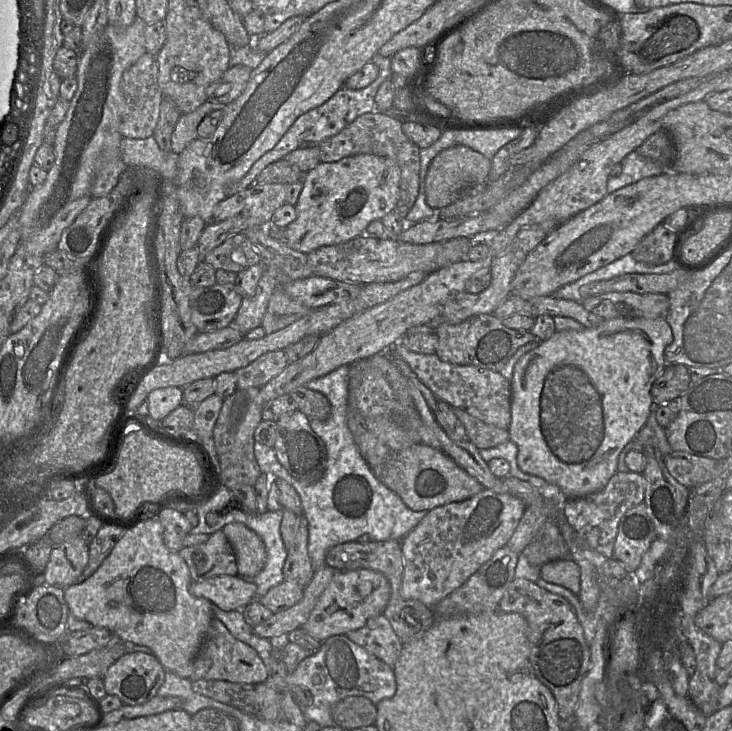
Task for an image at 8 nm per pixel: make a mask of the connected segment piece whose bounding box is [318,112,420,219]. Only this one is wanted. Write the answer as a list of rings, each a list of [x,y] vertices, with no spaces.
[[[381,112],[365,113],[338,134],[318,144],[324,163],[357,154],[374,154],[395,161],[400,167],[400,195],[396,213],[406,219],[419,194],[420,148],[403,132],[402,122]]]

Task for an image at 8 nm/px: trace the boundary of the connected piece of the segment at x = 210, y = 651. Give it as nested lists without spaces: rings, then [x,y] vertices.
[[[214,617],[194,659],[193,673],[189,679],[191,681],[223,680],[232,683],[256,684],[264,683],[268,676],[267,668],[257,651],[236,639],[223,622]]]

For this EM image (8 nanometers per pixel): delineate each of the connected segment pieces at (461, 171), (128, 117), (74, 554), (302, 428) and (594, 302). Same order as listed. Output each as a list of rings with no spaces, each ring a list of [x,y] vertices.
[[[455,145],[438,153],[426,176],[426,202],[434,209],[442,209],[470,190],[488,182],[491,159],[464,145]]]
[[[150,54],[141,56],[134,65],[123,73],[121,90],[123,112],[118,132],[126,138],[147,138],[153,136],[160,116],[163,93],[158,85],[159,67],[157,60]]]
[[[80,536],[54,545],[44,571],[47,585],[67,588],[77,583],[89,559],[89,545]]]
[[[302,411],[276,418],[278,435],[274,444],[279,462],[296,479],[306,484],[320,481],[327,471],[327,450],[323,440],[310,426],[310,419]]]
[[[610,292],[586,297],[581,302],[589,312],[604,320],[665,318],[670,302],[666,294],[634,292]]]

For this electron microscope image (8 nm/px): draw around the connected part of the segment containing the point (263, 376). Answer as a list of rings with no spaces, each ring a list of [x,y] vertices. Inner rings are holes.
[[[285,350],[267,352],[246,367],[237,369],[237,388],[261,388],[272,378],[280,374],[289,364]]]

